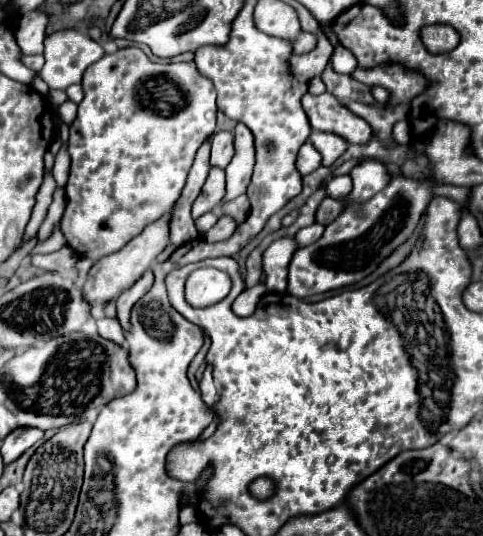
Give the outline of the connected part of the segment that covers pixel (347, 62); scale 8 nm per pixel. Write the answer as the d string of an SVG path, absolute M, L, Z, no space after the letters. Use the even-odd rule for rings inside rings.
M337 45L333 55L331 55L331 63L333 63L333 69L337 73L351 73L357 69L357 59L349 53L349 49Z

